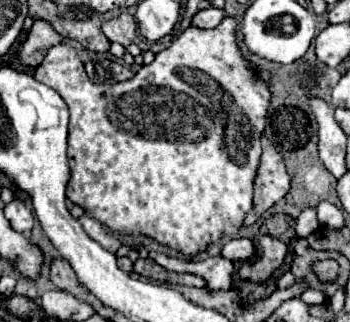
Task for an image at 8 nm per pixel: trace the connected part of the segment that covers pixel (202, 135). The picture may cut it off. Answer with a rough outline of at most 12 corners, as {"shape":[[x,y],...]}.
{"shape":[[231,16],[131,80],[73,46],[67,198],[189,256],[251,208],[271,90]]}

